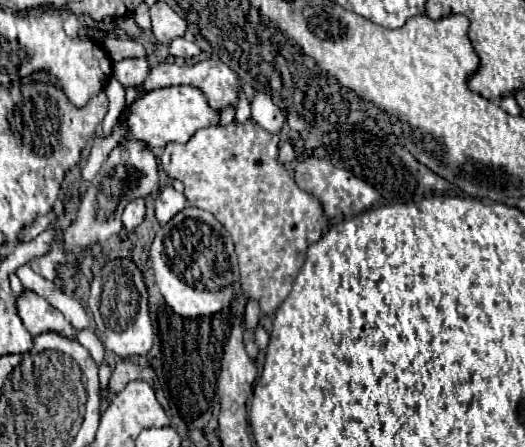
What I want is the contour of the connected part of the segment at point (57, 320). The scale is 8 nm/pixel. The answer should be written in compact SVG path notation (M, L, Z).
M30 290L16 294L16 314L32 336L50 330L68 338L76 338L78 334L56 308L52 308L44 298Z

